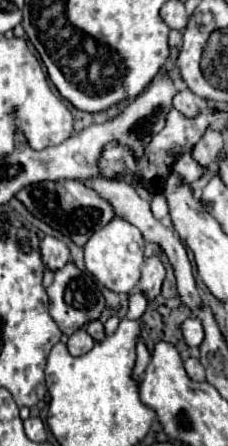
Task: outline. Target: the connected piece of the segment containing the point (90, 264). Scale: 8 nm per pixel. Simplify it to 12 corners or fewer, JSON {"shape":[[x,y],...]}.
{"shape":[[116,217],[84,245],[86,269],[110,291],[140,283],[144,237]]}

